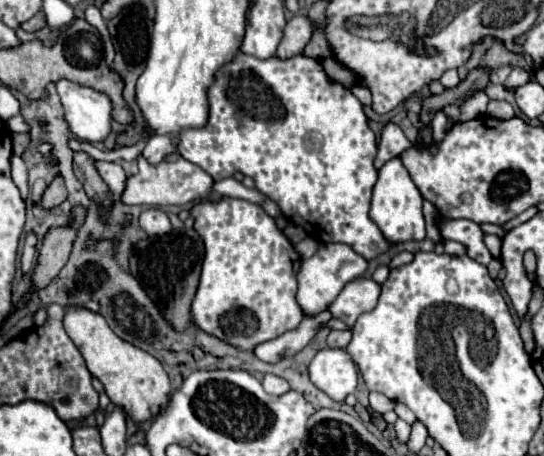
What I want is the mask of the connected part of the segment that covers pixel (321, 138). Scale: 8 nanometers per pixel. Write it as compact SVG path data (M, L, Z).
M238 53L236 59L232 63L226 63L218 69L216 73L216 81L214 85L210 87L208 91L208 101L210 101L210 119L208 119L208 125L202 127L202 129L186 129L182 131L180 135L180 145L178 145L178 151L184 159L196 163L198 167L202 167L208 175L212 175L214 181L220 181L220 179L226 179L226 177L232 177L234 171L240 171L248 177L254 179L256 183L256 189L260 193L264 193L266 197L270 197L274 203L278 203L278 207L282 209L284 217L296 225L300 225L312 239L316 241L324 241L324 243L346 243L350 245L356 253L360 253L364 259L374 259L378 257L380 253L388 251L390 249L390 243L384 239L384 235L380 233L378 225L370 219L368 211L370 211L370 195L372 195L372 187L378 179L378 171L374 169L372 161L376 157L376 135L372 133L372 129L368 127L368 119L364 115L364 109L362 109L362 103L342 85L330 81L322 69L322 65L316 61L316 59L310 59L310 57L304 57L304 55L296 55L292 59L278 59L278 57L272 57L272 59L256 59L252 55L246 55L246 53Z

